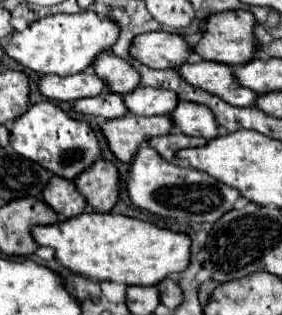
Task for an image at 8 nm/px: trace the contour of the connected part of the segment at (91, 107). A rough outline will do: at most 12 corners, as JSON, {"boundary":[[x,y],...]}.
{"boundary":[[119,93],[79,99],[75,111],[105,119],[127,115]]}

